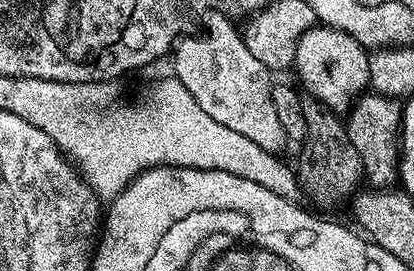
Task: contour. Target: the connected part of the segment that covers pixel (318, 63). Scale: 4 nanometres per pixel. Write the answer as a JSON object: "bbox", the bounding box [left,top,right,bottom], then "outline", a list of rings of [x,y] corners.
{"bbox":[294,24,371,116],"outline":[[[316,24],[310,30],[304,32],[297,46],[295,53],[294,73],[299,73],[299,78],[304,86],[312,93],[310,94],[316,101],[328,106],[337,115],[343,116],[355,105],[356,98],[368,89],[371,77],[369,76],[369,54],[353,36],[338,30],[333,26]]]}

